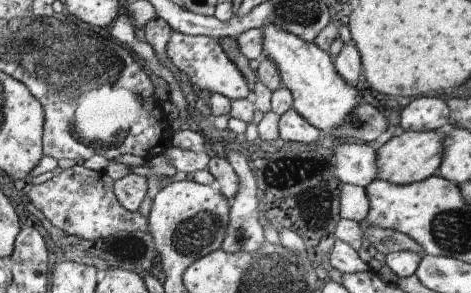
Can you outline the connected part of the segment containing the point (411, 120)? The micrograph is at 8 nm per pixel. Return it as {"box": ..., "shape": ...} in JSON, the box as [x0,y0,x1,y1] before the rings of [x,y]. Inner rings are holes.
{"box":[400,97,450,131],"shape":[[[417,97],[400,114],[404,131],[437,131],[449,124],[450,108],[441,98]]]}

